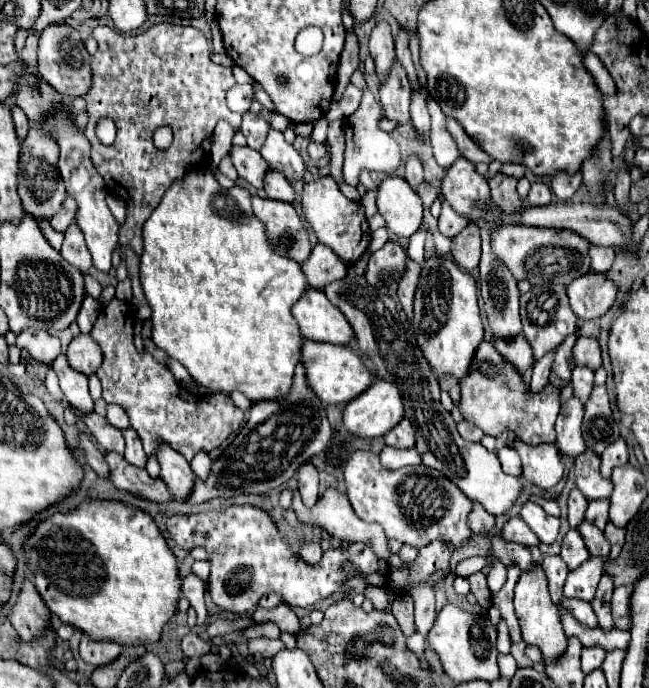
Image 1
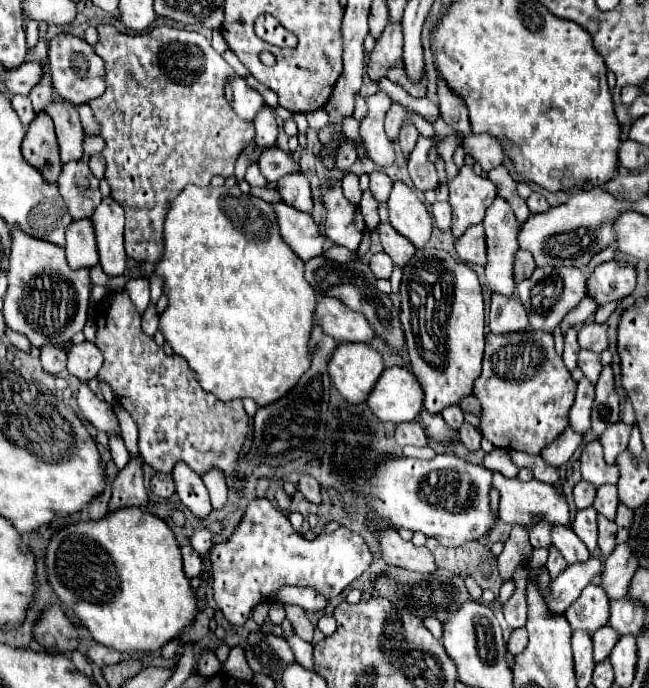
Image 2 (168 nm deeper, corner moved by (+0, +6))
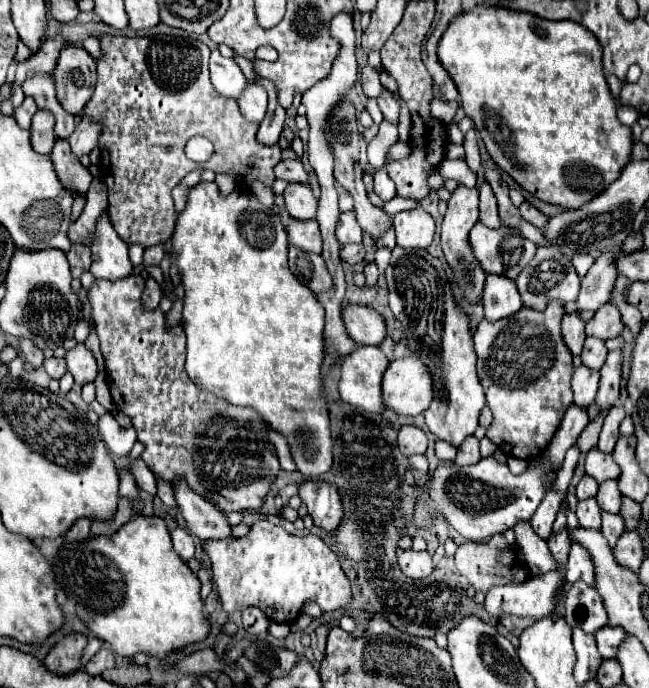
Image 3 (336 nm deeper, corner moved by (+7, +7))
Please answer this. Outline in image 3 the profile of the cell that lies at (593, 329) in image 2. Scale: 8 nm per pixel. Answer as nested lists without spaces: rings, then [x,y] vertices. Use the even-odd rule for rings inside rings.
[[[613,304],[601,306],[595,316],[587,322],[587,336],[597,336],[601,340],[609,340],[621,334],[625,328],[619,310]]]

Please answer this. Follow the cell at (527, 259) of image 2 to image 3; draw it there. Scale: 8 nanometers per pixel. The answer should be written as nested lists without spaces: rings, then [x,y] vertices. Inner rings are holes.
[[[481,222],[471,230],[471,248],[487,274],[505,274],[511,280],[517,278],[537,250],[517,228],[487,228]]]

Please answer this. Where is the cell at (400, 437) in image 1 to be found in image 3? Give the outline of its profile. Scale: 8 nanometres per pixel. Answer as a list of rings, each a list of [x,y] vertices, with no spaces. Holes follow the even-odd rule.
[[[403,426],[399,430],[399,450],[405,456],[425,454],[425,450],[427,450],[427,436],[425,436],[425,432],[415,428],[415,426]]]

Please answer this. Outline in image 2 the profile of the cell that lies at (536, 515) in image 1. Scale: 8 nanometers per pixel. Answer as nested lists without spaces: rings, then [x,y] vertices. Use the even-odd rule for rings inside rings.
[[[552,525],[550,535],[552,535],[552,545],[564,555],[564,559],[568,563],[586,561],[590,557],[586,545],[572,533],[572,529],[568,529],[564,525]]]

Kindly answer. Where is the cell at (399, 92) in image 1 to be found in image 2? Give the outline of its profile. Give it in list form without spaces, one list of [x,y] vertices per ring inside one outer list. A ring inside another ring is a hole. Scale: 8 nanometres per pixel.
[[[388,23],[382,37],[376,41],[368,59],[368,77],[378,83],[388,75],[388,69],[402,61],[402,27]]]

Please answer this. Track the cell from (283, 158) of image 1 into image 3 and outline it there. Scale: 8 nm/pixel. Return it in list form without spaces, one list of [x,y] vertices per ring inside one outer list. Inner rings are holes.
[[[247,82],[245,92],[241,92],[237,102],[239,102],[241,114],[247,120],[253,120],[253,122],[261,122],[263,120],[263,116],[267,112],[267,92],[265,92],[265,88],[261,84]]]

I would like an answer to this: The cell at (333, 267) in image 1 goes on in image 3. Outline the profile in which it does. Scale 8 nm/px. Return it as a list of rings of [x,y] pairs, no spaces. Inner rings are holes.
[[[347,244],[341,248],[341,260],[349,264],[361,264],[365,260],[365,248],[363,244]]]

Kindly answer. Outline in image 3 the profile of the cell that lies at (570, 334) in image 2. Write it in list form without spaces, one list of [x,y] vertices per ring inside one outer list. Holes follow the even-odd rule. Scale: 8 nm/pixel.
[[[565,314],[563,316],[563,340],[569,346],[571,354],[581,354],[583,342],[585,342],[585,322],[579,318],[579,314]]]

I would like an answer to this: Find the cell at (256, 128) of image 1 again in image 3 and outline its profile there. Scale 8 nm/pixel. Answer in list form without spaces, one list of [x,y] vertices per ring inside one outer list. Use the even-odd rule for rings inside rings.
[[[219,50],[211,52],[211,60],[209,60],[209,70],[211,70],[211,82],[217,88],[219,94],[227,96],[227,98],[239,98],[239,94],[243,92],[247,80],[241,72],[241,68],[235,64],[233,58],[223,58],[219,54]]]

